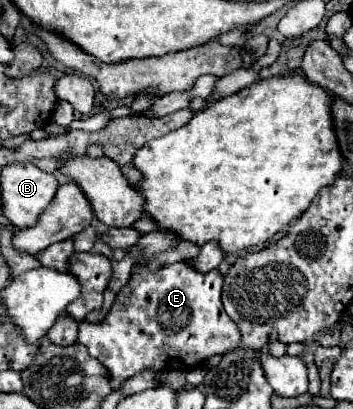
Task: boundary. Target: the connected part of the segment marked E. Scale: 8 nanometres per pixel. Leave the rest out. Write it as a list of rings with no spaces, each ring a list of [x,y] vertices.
[[[175,262],[171,266],[163,266],[157,272],[149,272],[143,264],[137,264],[127,286],[123,286],[121,292],[117,294],[115,304],[111,306],[105,320],[99,324],[81,322],[77,340],[87,348],[87,352],[93,358],[97,358],[109,370],[113,390],[121,390],[125,380],[145,370],[161,372],[169,360],[167,348],[175,350],[177,360],[183,366],[187,366],[187,370],[201,366],[209,356],[227,354],[229,350],[235,350],[241,340],[235,322],[225,314],[221,306],[221,286],[223,286],[223,276],[217,270],[201,274],[193,270],[187,262]]]

